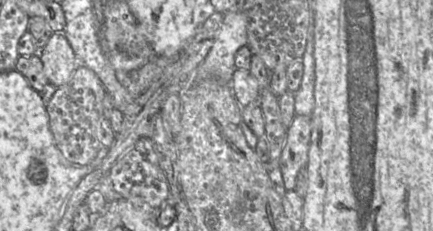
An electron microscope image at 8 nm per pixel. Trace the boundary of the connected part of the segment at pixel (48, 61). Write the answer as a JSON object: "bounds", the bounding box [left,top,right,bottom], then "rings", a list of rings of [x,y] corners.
{"bounds":[39,32,78,87],"rings":[[[54,32],[39,52],[48,82],[56,87],[66,84],[78,66],[77,58],[63,32]]]}

